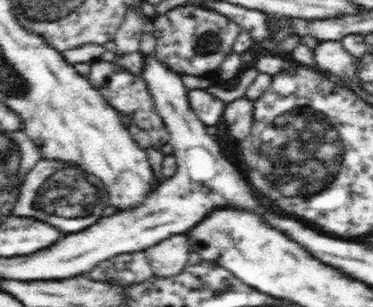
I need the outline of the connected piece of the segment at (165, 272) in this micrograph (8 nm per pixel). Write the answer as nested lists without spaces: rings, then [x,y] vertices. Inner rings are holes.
[[[185,233],[170,236],[144,251],[152,271],[161,277],[177,275],[182,271],[187,266],[187,256],[191,252]]]

